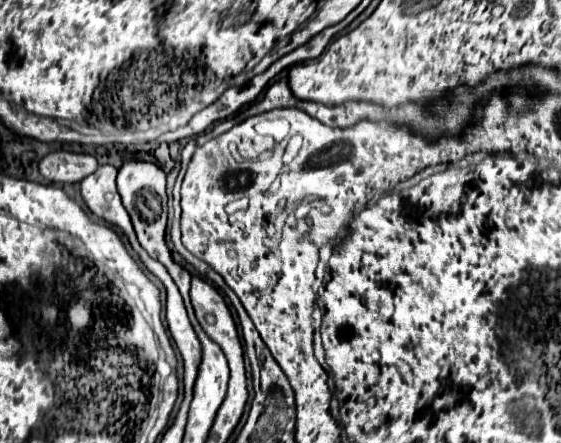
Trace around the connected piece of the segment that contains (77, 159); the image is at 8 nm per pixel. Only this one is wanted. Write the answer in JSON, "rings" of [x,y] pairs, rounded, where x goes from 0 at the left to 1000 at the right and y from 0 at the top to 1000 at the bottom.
{"rings":[[[100,339],[75,357],[71,388],[89,415],[143,411],[175,379],[175,366],[164,348]]]}

